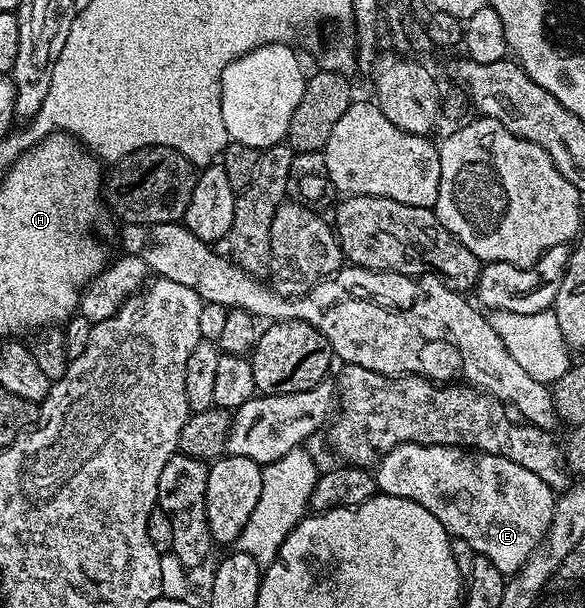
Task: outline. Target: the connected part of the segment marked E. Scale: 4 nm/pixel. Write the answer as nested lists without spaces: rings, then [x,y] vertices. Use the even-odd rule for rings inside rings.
[[[402,444],[397,446],[393,450],[389,450],[389,454],[383,456],[383,459],[379,461],[374,469],[373,475],[375,487],[382,495],[409,498],[409,502],[417,502],[417,506],[425,506],[425,510],[429,510],[429,514],[433,514],[433,518],[437,518],[437,522],[441,522],[441,526],[445,526],[448,536],[469,542],[476,554],[489,558],[489,562],[493,562],[493,566],[497,566],[497,570],[501,570],[504,574],[516,572],[522,566],[523,560],[527,559],[533,548],[541,542],[546,531],[549,530],[557,499],[556,493],[545,482],[541,482],[541,478],[537,478],[537,474],[525,470],[525,466],[517,466],[517,462],[509,462],[509,458],[489,456],[474,450],[450,448],[440,444]]]

